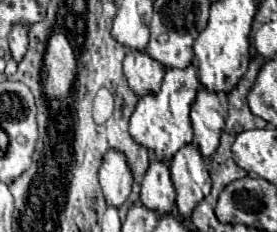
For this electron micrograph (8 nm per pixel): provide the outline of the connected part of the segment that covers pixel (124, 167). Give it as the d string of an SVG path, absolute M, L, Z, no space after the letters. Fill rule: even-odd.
M109 149L103 155L103 163L99 167L99 183L103 189L105 201L109 205L119 207L121 203L125 203L125 199L129 197L129 191L131 191L133 175L131 175L129 163L127 163L125 155L121 155L121 151Z

